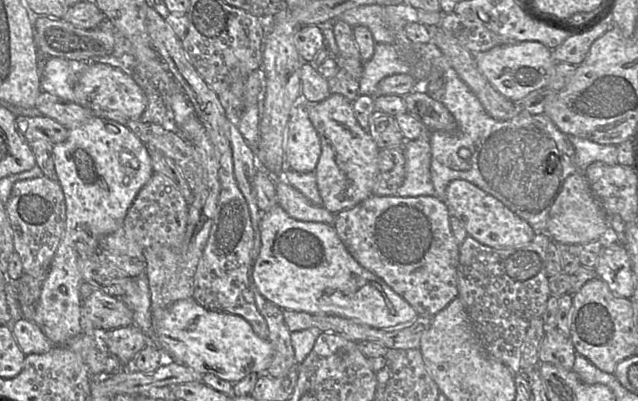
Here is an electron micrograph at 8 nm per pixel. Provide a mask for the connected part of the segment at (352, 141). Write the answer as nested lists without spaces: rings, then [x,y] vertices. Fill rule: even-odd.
[[[341,94],[308,104],[308,115],[321,141],[321,155],[314,170],[322,206],[337,214],[354,207],[370,195],[378,167],[379,147],[355,118],[352,102]]]

